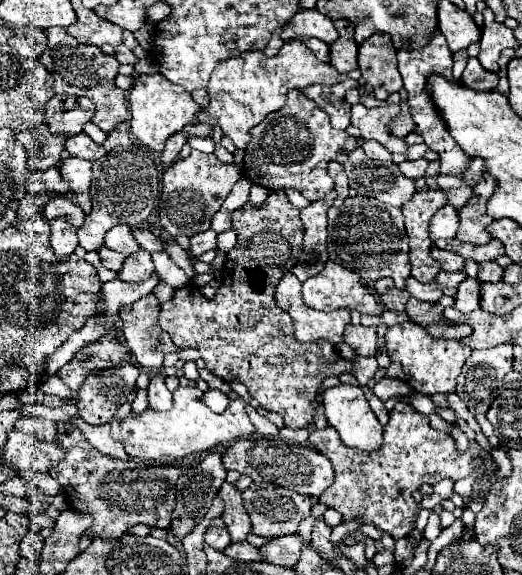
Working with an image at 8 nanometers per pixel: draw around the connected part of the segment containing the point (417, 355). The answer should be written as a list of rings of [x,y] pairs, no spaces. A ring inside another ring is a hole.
[[[404,322],[390,326],[386,330],[386,350],[394,362],[400,362],[406,374],[406,382],[424,396],[434,396],[438,392],[450,394],[456,390],[456,378],[470,356],[470,348],[460,340],[444,340],[432,338],[422,326],[414,322]]]

